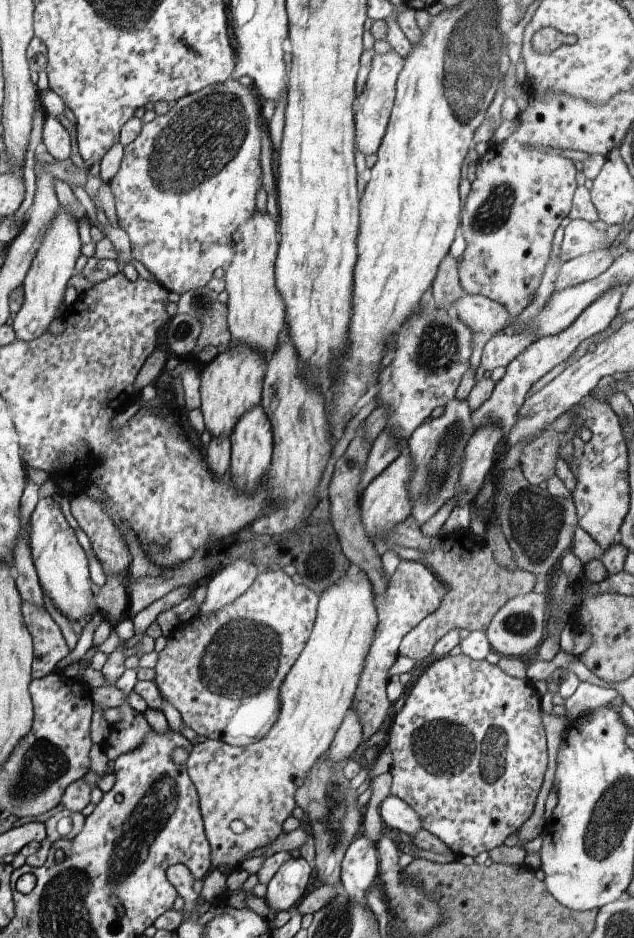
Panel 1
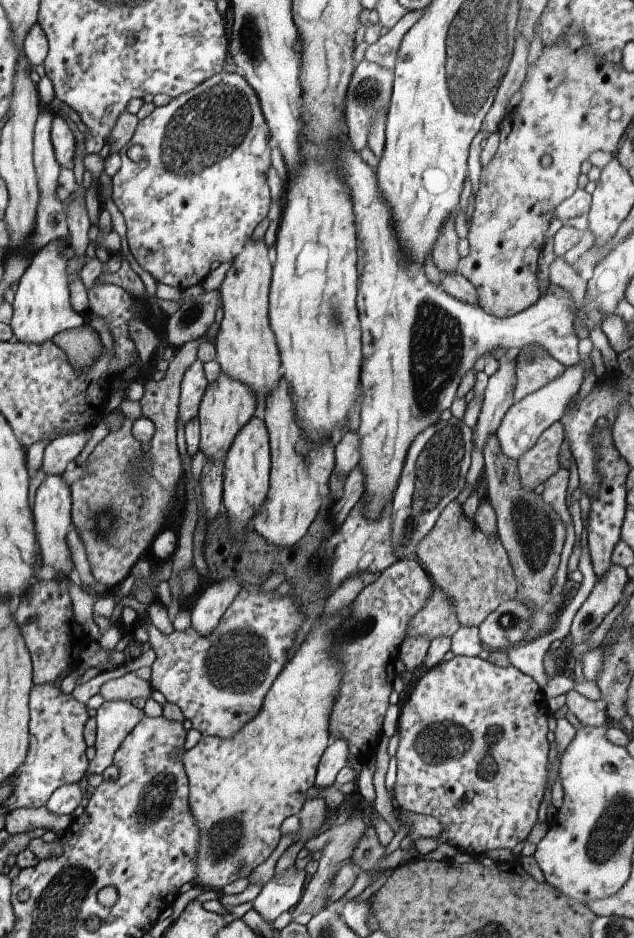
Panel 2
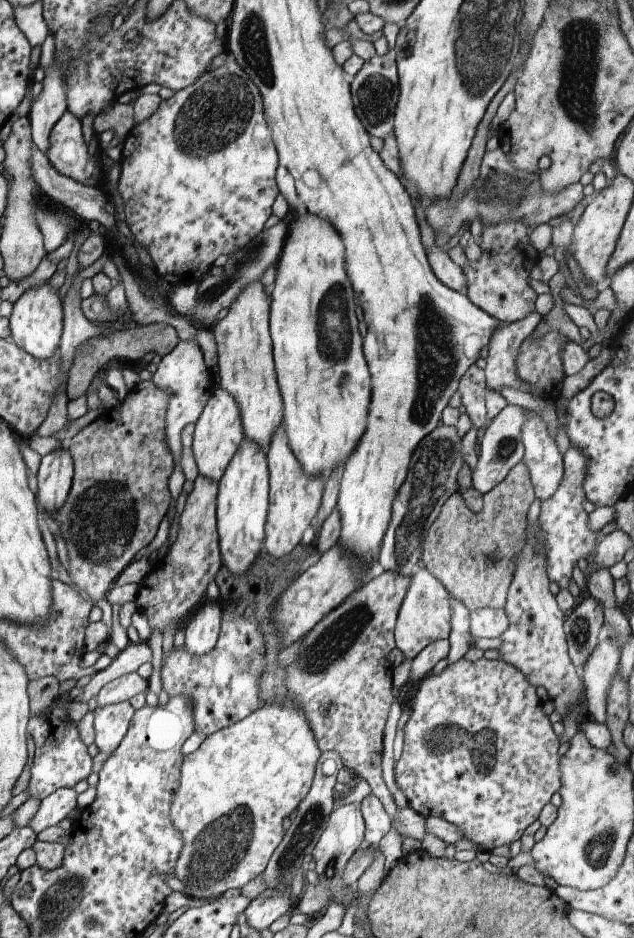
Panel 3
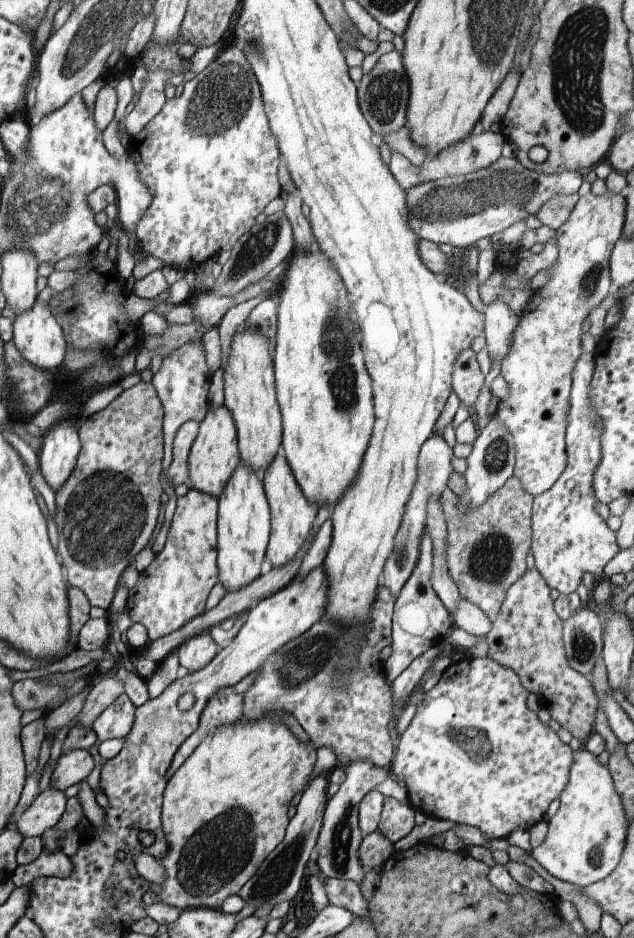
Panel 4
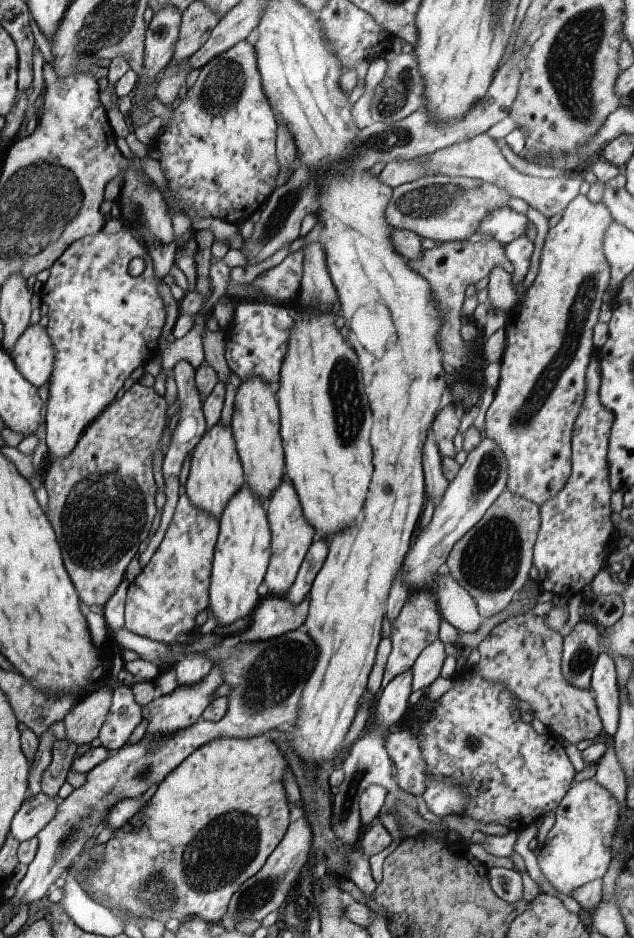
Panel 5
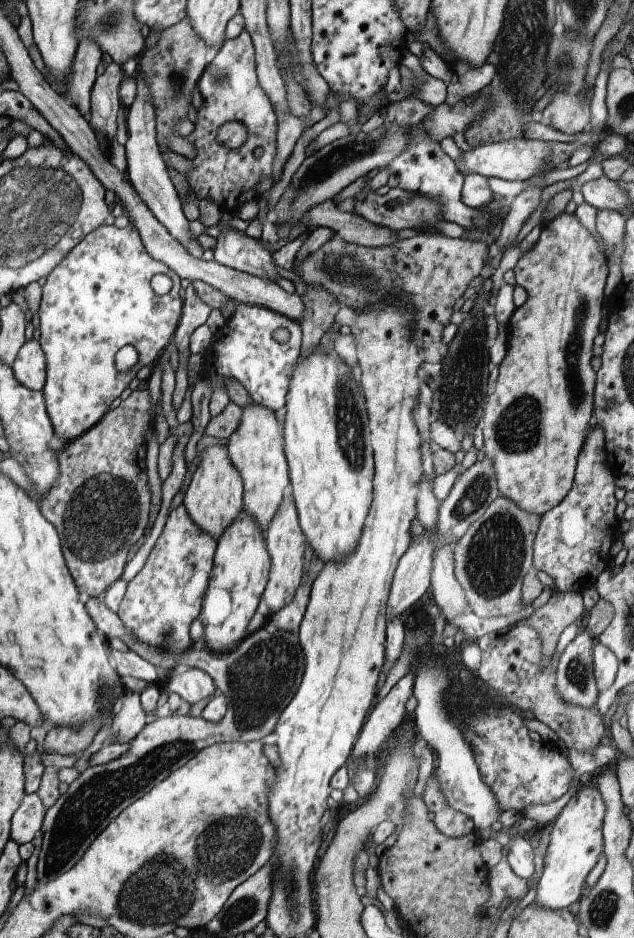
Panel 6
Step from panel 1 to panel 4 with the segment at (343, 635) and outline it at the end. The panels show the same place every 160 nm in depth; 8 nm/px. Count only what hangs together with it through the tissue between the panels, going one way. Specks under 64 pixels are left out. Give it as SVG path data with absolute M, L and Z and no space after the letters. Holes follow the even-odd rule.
M272 717L260 718L260 720L254 720L254 722L246 722L246 724L226 725L221 729L208 733L208 736L200 742L196 750L186 759L186 762L168 780L163 793L161 822L164 838L168 842L168 854L164 858L160 858L160 864L165 870L165 879L160 883L162 891L158 896L158 900L178 908L180 912L188 908L212 908L212 910L218 910L221 909L226 898L239 895L240 888L258 872L258 868L264 863L268 854L284 839L289 824L287 815L292 799L296 794L300 794L304 790L304 786L310 782L316 760L317 749L312 743L310 745L304 744L290 732L290 728L286 724L282 724L278 720L272 720Z

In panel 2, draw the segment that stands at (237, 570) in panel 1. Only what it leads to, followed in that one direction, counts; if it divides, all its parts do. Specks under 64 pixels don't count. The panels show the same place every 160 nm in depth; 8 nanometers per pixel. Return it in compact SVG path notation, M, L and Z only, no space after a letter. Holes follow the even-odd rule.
M236 578L210 584L204 592L195 596L194 599L198 600L190 602L191 627L202 636L210 636L240 590L240 582Z

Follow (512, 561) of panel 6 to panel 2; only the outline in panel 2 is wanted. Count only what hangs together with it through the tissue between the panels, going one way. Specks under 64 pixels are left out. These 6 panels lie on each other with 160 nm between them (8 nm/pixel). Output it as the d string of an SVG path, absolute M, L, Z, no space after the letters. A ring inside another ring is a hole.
M560 421L547 427L528 452L518 458L520 484L524 490L533 491L559 470L559 449L565 440ZM452 500L438 518L434 529L420 542L416 548L416 560L431 578L433 585L440 586L442 592L448 596L452 610L457 612L458 621L461 625L478 627L493 612L510 600L516 599L518 580L509 562L498 536L486 536L484 532L476 528L475 521L464 513L463 505L458 500Z

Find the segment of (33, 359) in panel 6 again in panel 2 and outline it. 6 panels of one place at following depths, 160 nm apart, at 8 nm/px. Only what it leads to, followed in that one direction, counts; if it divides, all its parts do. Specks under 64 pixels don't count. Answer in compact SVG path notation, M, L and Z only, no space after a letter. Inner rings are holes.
M64 239L51 240L44 248L34 252L28 268L19 280L13 306L10 326L14 340L23 343L42 344L52 341L59 332L86 324L84 315L80 315L70 303L68 285L70 275L66 271L66 256L62 251L68 247Z

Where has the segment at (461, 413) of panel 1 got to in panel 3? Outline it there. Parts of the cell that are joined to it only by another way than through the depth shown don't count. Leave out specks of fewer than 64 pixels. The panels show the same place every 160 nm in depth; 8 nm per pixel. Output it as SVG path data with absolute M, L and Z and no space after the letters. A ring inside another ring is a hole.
M440 424L428 434L414 452L406 482L402 484L392 506L390 528L384 536L377 560L385 571L412 577L421 565L425 538L444 502L459 490L457 477L464 466L462 438L456 426Z

